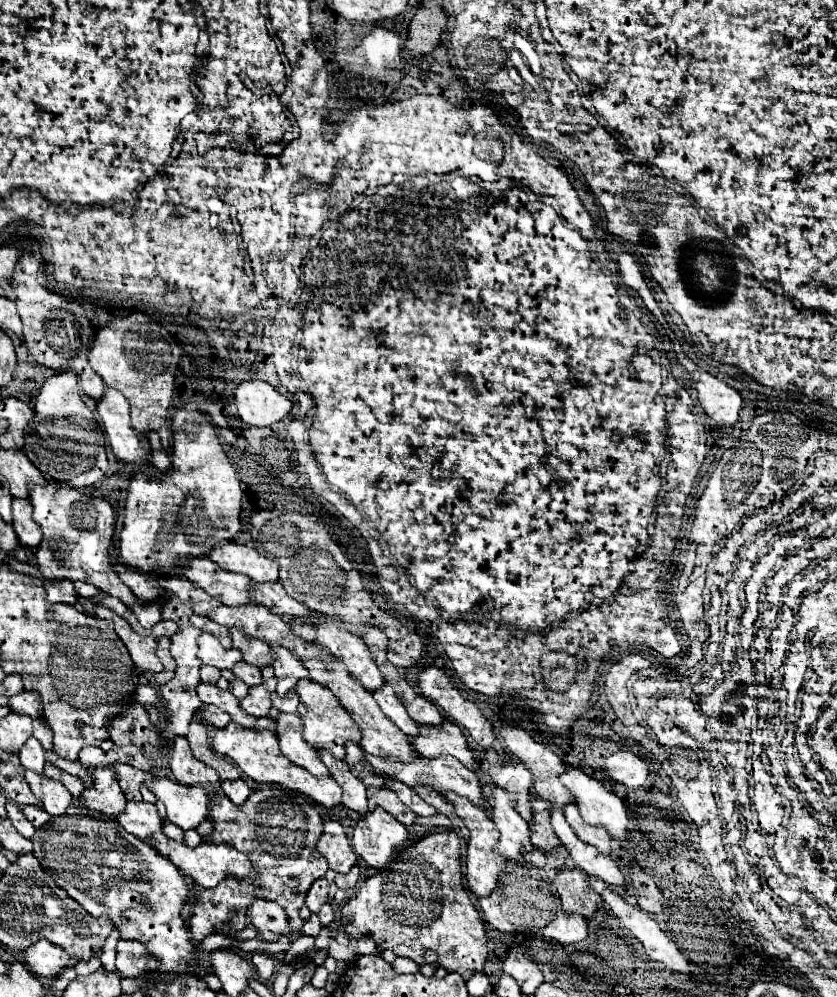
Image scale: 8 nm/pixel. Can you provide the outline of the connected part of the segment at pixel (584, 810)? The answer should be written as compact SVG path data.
M567 768L567 772L561 774L561 784L575 798L575 804L585 822L593 826L601 824L615 840L629 840L627 810L623 802L615 794L611 794L601 782L577 768Z

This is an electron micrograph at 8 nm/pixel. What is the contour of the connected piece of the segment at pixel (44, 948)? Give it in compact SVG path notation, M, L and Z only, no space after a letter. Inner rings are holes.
M41 938L35 944L31 944L25 950L25 956L27 956L27 962L29 962L31 970L39 978L53 978L69 962L69 954L59 946L53 946L45 938Z

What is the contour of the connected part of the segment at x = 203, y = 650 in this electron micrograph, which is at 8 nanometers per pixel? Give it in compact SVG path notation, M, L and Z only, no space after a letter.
M205 632L197 638L197 644L199 644L199 654L197 656L201 658L201 662L211 664L211 666L215 666L219 670L233 668L233 664L237 664L243 658L237 648L225 650L215 636L205 634Z

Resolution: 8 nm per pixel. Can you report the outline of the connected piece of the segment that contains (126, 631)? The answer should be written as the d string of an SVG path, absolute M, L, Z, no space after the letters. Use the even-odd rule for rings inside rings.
M97 606L93 616L97 616L99 620L111 620L111 622L115 624L117 636L123 640L123 644L127 646L127 650L129 650L129 654L131 654L133 664L135 664L141 672L145 672L145 670L149 670L149 672L161 672L161 670L163 670L163 664L159 662L159 658L157 658L157 654L155 654L155 648L157 648L155 638L151 638L151 636L143 638L143 636L135 634L133 628L131 628L121 616L117 616L117 614L115 614L113 610L109 610L109 608Z

